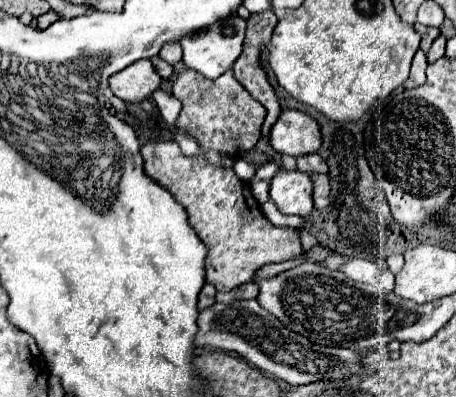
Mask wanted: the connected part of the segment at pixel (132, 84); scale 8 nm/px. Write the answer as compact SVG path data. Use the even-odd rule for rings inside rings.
M139 60L109 78L111 92L125 102L143 102L159 86L161 76L155 72L151 60Z

